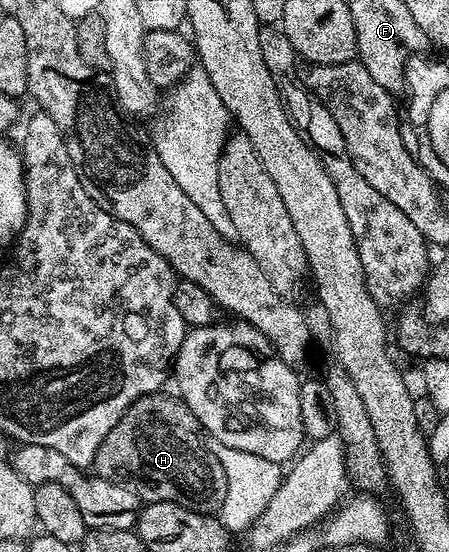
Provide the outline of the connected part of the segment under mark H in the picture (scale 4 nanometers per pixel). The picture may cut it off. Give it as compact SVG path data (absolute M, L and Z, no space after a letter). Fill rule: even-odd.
M156 390L137 398L125 414L121 414L117 426L109 430L97 450L94 475L125 485L148 504L173 502L194 512L218 513L227 489L225 470L221 462L209 454L187 405L178 395L166 396L165 393ZM171 412L175 412L176 425L171 422Z

